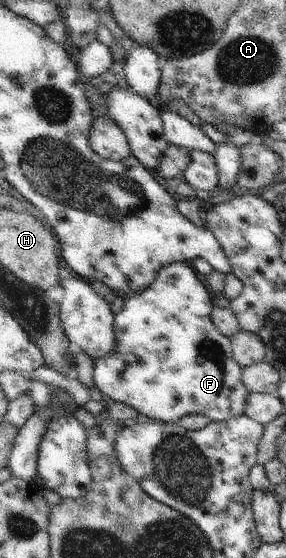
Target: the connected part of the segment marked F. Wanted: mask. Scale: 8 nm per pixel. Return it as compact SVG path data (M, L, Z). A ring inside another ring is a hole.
M176 262L163 267L155 284L146 293L130 297L123 310L116 314L120 349L104 359L94 360L95 385L115 401L166 423L178 423L188 415L205 415L214 422L244 415L253 392L244 381L243 365L235 357L233 338L216 325L216 306L215 297L192 262Z

